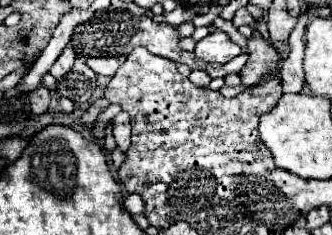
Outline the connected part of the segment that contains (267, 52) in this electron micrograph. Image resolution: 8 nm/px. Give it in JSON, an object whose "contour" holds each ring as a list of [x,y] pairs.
{"contour":[[[254,27],[252,37],[248,39],[248,61],[240,71],[240,79],[244,85],[254,85],[260,81],[262,75],[276,75],[278,65],[278,53],[276,49],[266,43],[266,39],[260,35],[260,31]]]}

